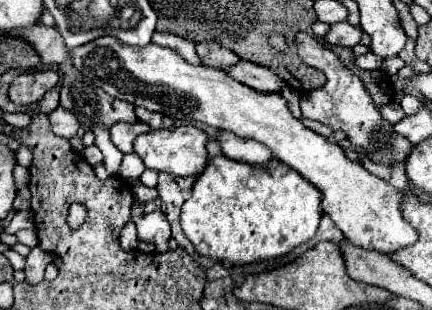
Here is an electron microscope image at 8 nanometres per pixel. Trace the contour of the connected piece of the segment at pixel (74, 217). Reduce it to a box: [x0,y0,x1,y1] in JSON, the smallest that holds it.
[69,203,87,229]

